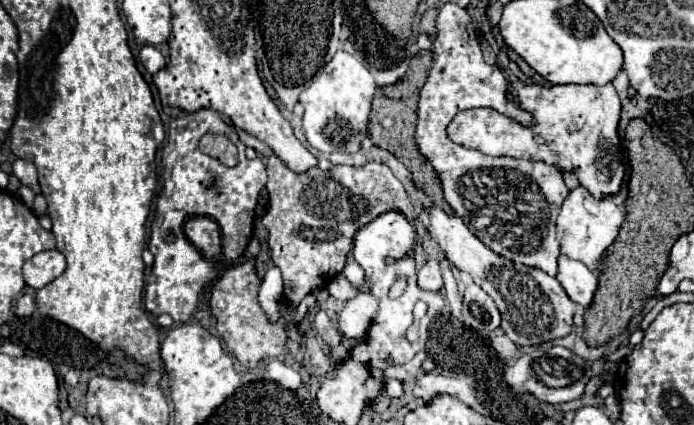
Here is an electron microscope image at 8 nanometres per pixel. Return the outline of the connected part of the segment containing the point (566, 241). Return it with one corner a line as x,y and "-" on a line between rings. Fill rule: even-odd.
583,186
573,188
569,192
569,196
563,200
563,206
561,206
559,218
557,218
557,238
561,242
561,252
573,260
583,262
591,270
597,268
603,252
617,238
623,218
625,218
625,212
619,210
611,198
607,198
607,196
593,198
587,188
583,188

